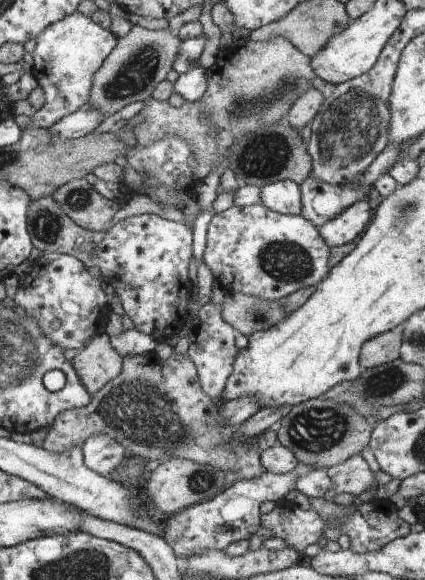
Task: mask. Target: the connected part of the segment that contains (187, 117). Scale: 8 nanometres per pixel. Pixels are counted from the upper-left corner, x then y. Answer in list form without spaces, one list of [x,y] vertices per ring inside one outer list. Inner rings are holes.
[[[276,37],[260,42],[246,39],[222,50],[213,66],[205,70],[208,85],[200,101],[185,101],[181,107],[172,107],[168,101],[148,98],[137,114],[140,117],[132,131],[140,146],[146,147],[166,134],[194,143],[194,177],[201,181],[221,162],[227,164],[228,149],[242,135],[258,131],[260,127],[284,120],[298,97],[312,88],[314,75],[312,58],[294,47],[290,40]]]

